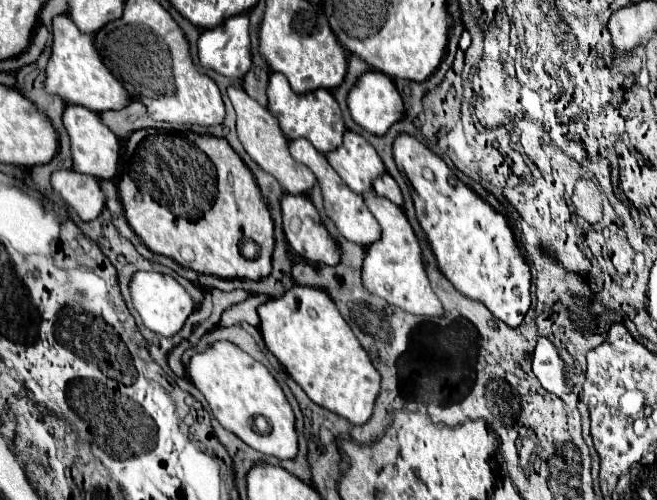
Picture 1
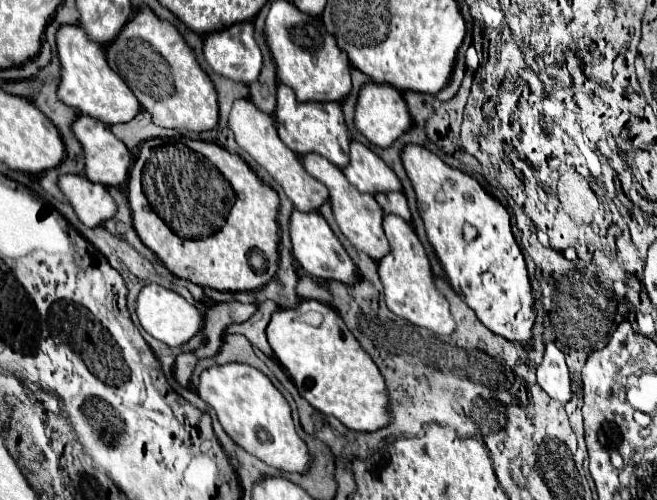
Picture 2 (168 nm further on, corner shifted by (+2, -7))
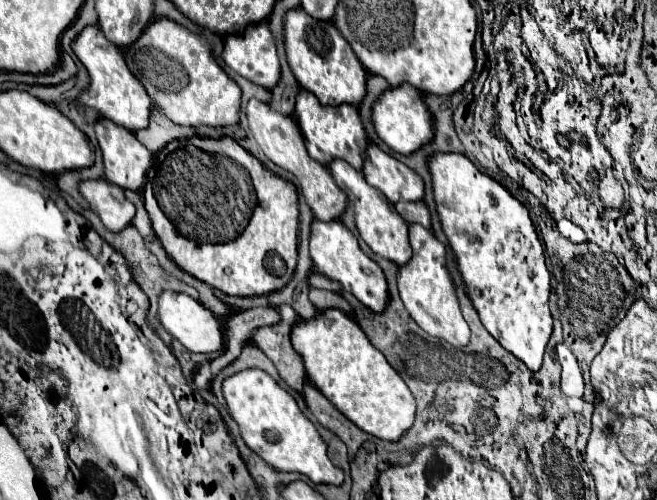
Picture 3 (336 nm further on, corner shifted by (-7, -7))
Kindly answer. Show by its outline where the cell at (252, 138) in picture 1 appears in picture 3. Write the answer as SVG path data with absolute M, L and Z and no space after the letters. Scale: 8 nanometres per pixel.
M249 99L247 103L247 121L249 121L249 129L251 129L251 135L255 137L257 145L261 147L261 151L265 153L265 157L269 161L273 161L275 165L279 165L281 169L293 173L299 181L299 187L301 187L301 193L307 201L307 205L311 207L313 215L319 219L319 221L333 221L333 219L339 219L341 213L345 211L347 207L347 197L345 193L335 185L329 169L317 161L313 161L307 151L305 151L305 143L303 143L303 135L295 123L293 117L287 117L287 115L281 115L277 111L273 111L267 103L263 101L257 101L257 99Z

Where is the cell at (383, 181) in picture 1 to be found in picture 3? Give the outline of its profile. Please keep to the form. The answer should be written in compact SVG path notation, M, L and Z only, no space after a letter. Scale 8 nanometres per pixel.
M397 201L395 203L397 213L407 221L407 223L419 223L425 229L431 227L431 219L429 219L429 211L425 207L423 201Z

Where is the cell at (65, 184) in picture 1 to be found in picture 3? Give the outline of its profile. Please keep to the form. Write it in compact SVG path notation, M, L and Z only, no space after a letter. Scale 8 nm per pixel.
M87 179L79 183L79 191L87 199L91 211L99 215L109 231L121 231L131 223L135 207L131 201L125 199L121 187L111 185L105 179Z

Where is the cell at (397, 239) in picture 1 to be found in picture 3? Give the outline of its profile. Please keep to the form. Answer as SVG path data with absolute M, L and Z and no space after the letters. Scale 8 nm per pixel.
M417 223L409 225L409 243L413 249L413 257L403 267L399 267L397 275L399 295L405 303L405 309L417 321L417 325L429 335L445 339L455 347L467 345L471 331L461 315L455 287L445 267L445 247L431 235L431 231L427 231Z

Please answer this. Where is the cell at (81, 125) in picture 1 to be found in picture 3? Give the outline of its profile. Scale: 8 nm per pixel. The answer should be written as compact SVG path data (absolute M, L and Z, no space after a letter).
M99 119L95 123L95 135L97 135L99 147L101 147L101 153L103 153L105 179L109 183L119 185L121 189L137 191L145 183L145 175L147 175L147 169L149 169L149 163L151 163L149 149L145 145L141 145L129 129L119 127L117 123L113 123L109 119Z

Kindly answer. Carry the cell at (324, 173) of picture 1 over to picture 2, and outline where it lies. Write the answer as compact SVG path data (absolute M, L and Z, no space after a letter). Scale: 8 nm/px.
M310 153L302 157L302 165L304 169L316 177L318 181L322 181L328 191L330 191L330 203L332 203L332 211L336 217L336 223L340 227L340 231L350 239L350 243L364 251L368 257L372 257L374 261L380 261L384 255L388 255L390 247L388 247L388 239L384 239L384 229L382 229L382 219L384 219L384 211L378 207L374 195L362 195L360 191L356 191L356 187L352 187L348 183L348 179L344 177L342 169L336 167L334 163L330 163L326 157L318 155L318 153Z

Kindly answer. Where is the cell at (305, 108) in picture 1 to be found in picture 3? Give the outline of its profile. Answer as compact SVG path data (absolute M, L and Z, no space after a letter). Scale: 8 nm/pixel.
M305 89L299 91L295 101L293 117L305 137L307 153L319 161L321 165L329 165L331 159L343 159L351 163L357 171L363 167L363 151L367 147L367 135L361 125L359 113L355 105L337 105L337 107L321 107L317 97Z

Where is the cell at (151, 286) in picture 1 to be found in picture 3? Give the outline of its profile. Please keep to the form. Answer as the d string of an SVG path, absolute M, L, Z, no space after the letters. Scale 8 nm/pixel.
M163 291L159 295L159 323L169 335L173 335L181 345L193 353L215 353L223 347L223 325L221 321L199 301L191 299L187 293Z

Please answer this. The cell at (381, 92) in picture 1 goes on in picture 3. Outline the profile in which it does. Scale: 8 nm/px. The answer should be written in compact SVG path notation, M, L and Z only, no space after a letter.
M403 83L399 87L383 91L371 109L371 119L373 119L377 135L393 151L403 153L403 155L411 155L421 145L429 143L433 139L433 119L429 115L429 109L423 101L423 95L409 83Z

